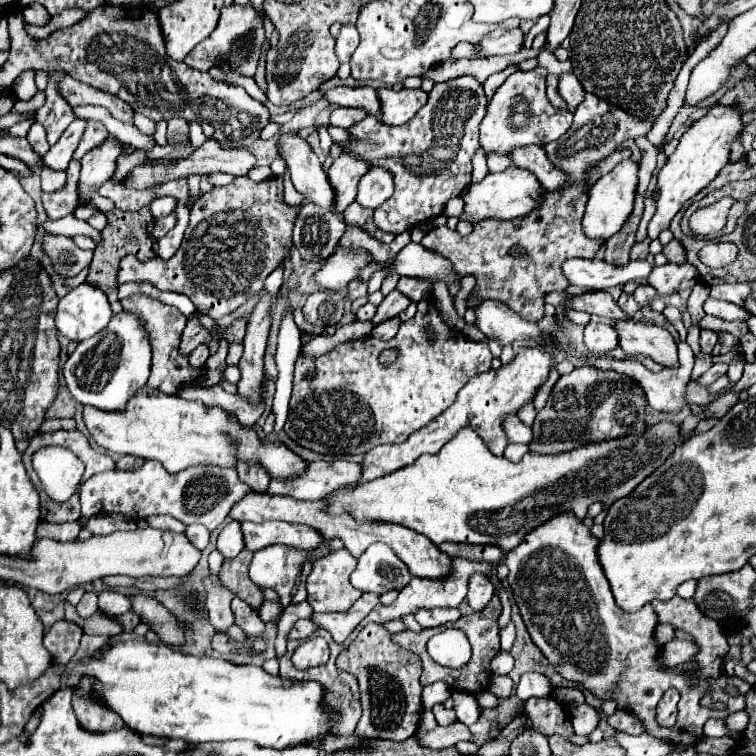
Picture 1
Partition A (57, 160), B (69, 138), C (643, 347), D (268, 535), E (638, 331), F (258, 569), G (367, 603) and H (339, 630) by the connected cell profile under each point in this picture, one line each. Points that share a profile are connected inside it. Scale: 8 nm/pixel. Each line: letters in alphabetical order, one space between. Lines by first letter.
A B
C E
D
F
G H

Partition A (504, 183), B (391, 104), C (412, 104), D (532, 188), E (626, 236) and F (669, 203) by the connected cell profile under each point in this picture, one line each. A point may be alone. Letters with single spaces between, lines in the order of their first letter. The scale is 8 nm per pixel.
A D
B C
E
F

